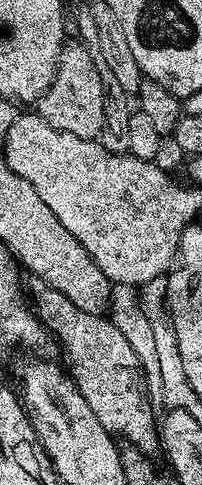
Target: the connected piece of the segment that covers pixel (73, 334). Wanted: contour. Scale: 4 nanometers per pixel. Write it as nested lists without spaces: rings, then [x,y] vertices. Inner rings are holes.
[[[35,278],[29,281],[26,288],[35,314],[54,340],[60,343],[64,360],[68,363],[67,373],[82,397],[86,398],[87,405],[94,410],[95,417],[114,437],[128,440],[124,442],[134,448],[142,446],[142,453],[154,454],[154,434],[150,432],[158,427],[158,412],[151,406],[144,370],[133,346],[126,342],[125,335],[107,315],[78,310],[66,294],[58,294],[58,290],[46,282]]]

